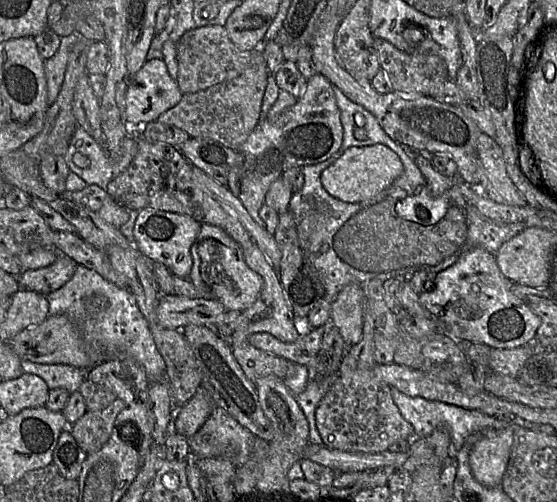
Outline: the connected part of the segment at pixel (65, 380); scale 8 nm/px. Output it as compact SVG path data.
M22 361L25 373L35 374L41 377L50 390L62 388L70 394L80 391L79 388L86 378L88 369L79 369L67 364L41 364L31 361Z

